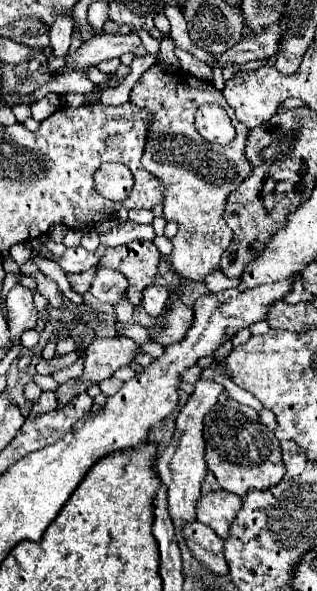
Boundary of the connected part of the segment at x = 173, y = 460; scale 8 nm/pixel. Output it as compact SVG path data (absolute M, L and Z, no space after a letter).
M198 378L194 384L194 394L188 398L184 408L180 410L176 418L176 432L172 436L170 446L164 450L162 458L156 462L156 470L162 478L162 482L168 488L168 512L172 518L172 524L176 530L184 530L186 524L196 520L196 504L200 500L200 488L206 478L206 462L204 462L204 438L202 438L202 420L204 416L216 406L218 396L222 392L222 384L216 380L204 380Z

